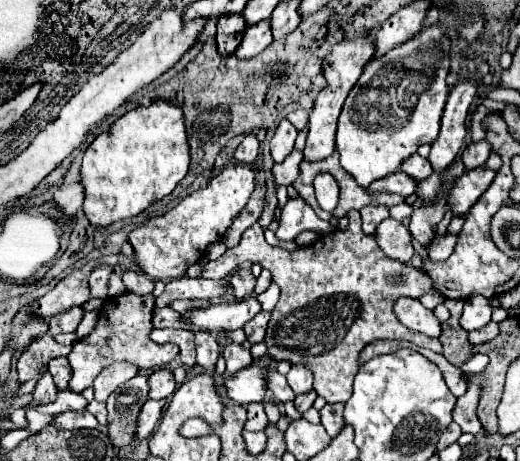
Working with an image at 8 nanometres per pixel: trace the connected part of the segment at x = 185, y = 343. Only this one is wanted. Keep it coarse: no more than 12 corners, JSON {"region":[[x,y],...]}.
{"region":[[154,329],[150,339],[176,343],[186,367],[194,365],[194,333]]}

